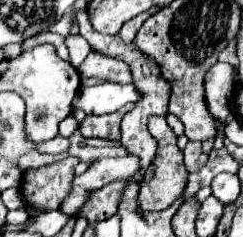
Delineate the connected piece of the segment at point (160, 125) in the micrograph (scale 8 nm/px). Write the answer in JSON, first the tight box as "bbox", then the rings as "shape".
{"bbox":[137,116,189,212],"shape":[[[152,116],[148,121],[148,129],[154,134],[154,138],[159,144],[155,160],[153,160],[155,172],[153,172],[153,178],[149,182],[141,182],[137,200],[141,204],[139,206],[141,212],[153,212],[153,210],[157,212],[157,210],[169,208],[175,202],[175,198],[184,190],[189,172],[185,168],[183,152],[177,148],[177,137],[168,126],[165,117]]]}

